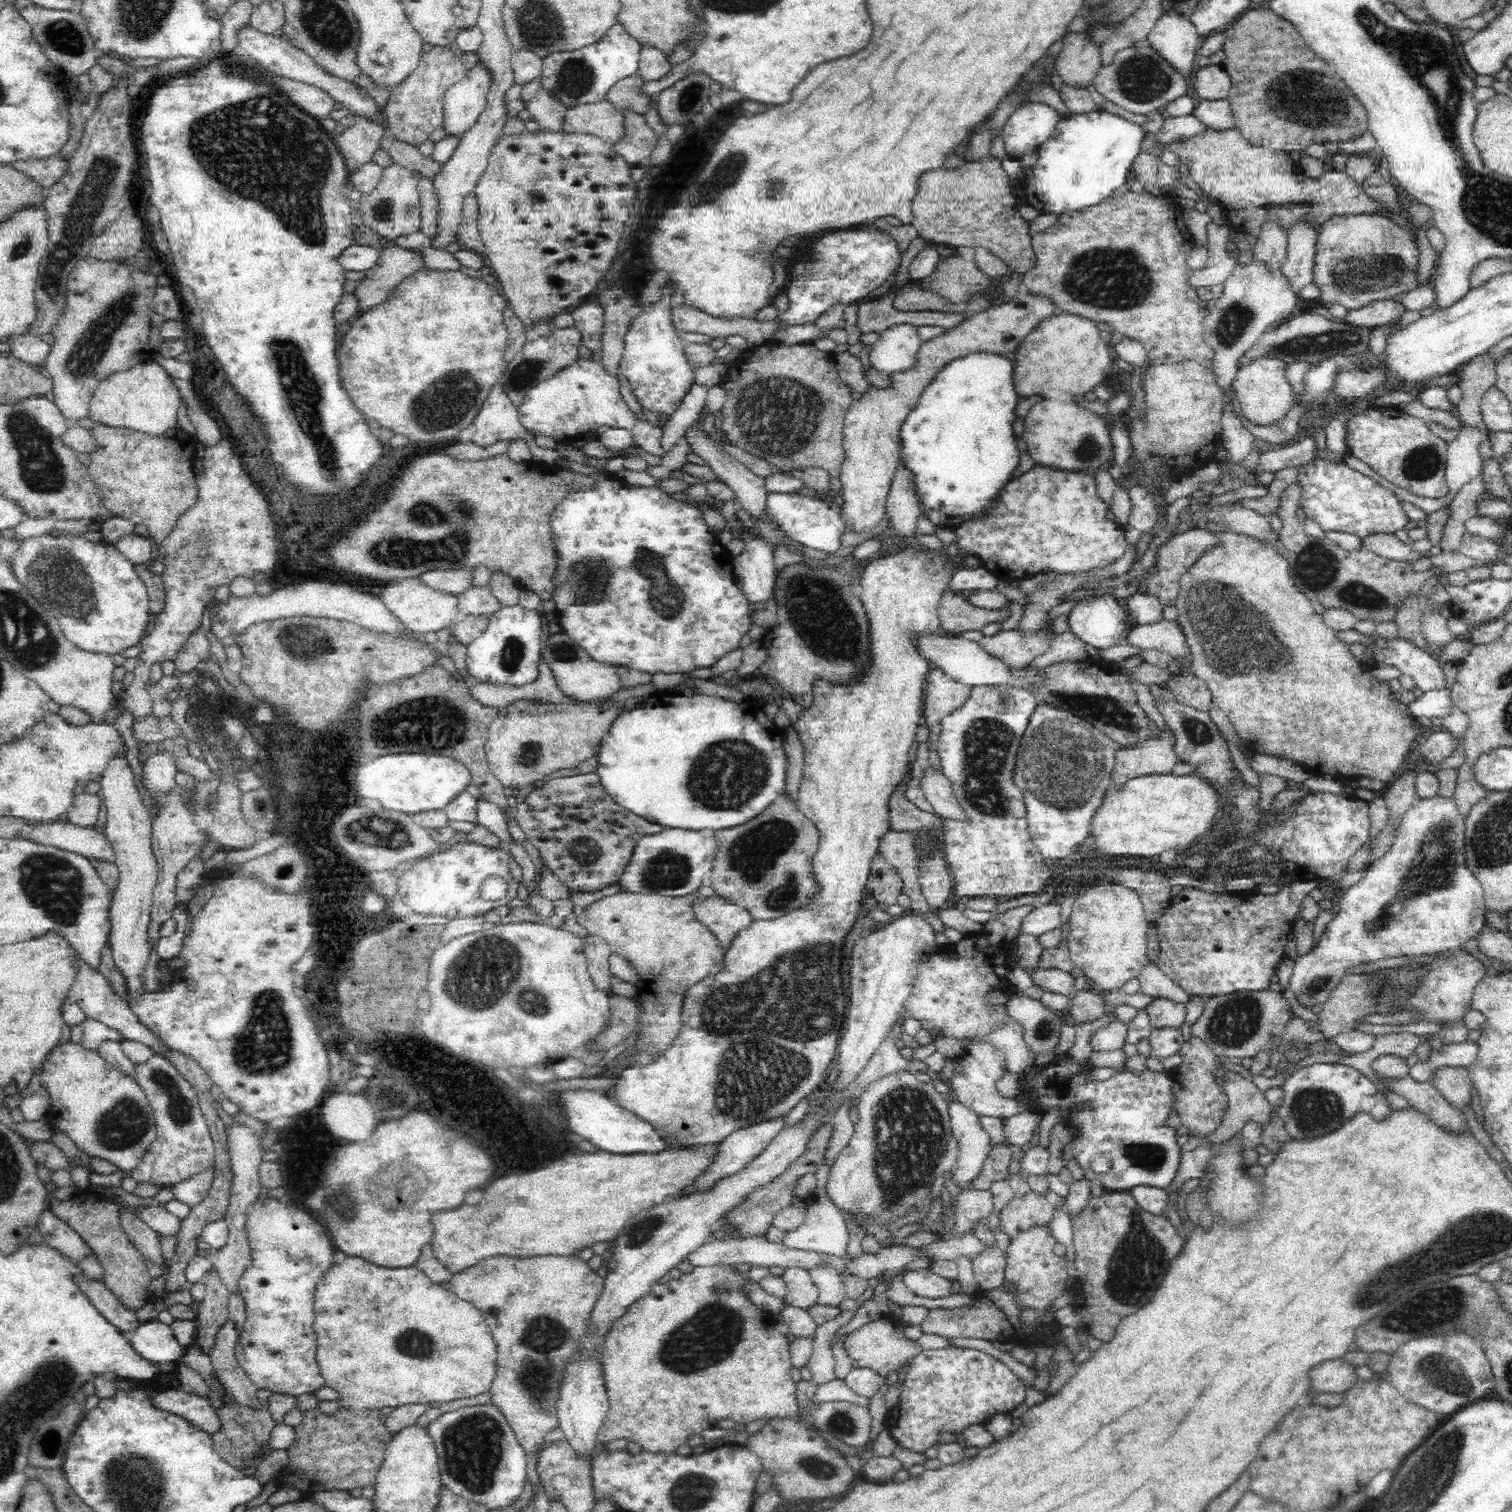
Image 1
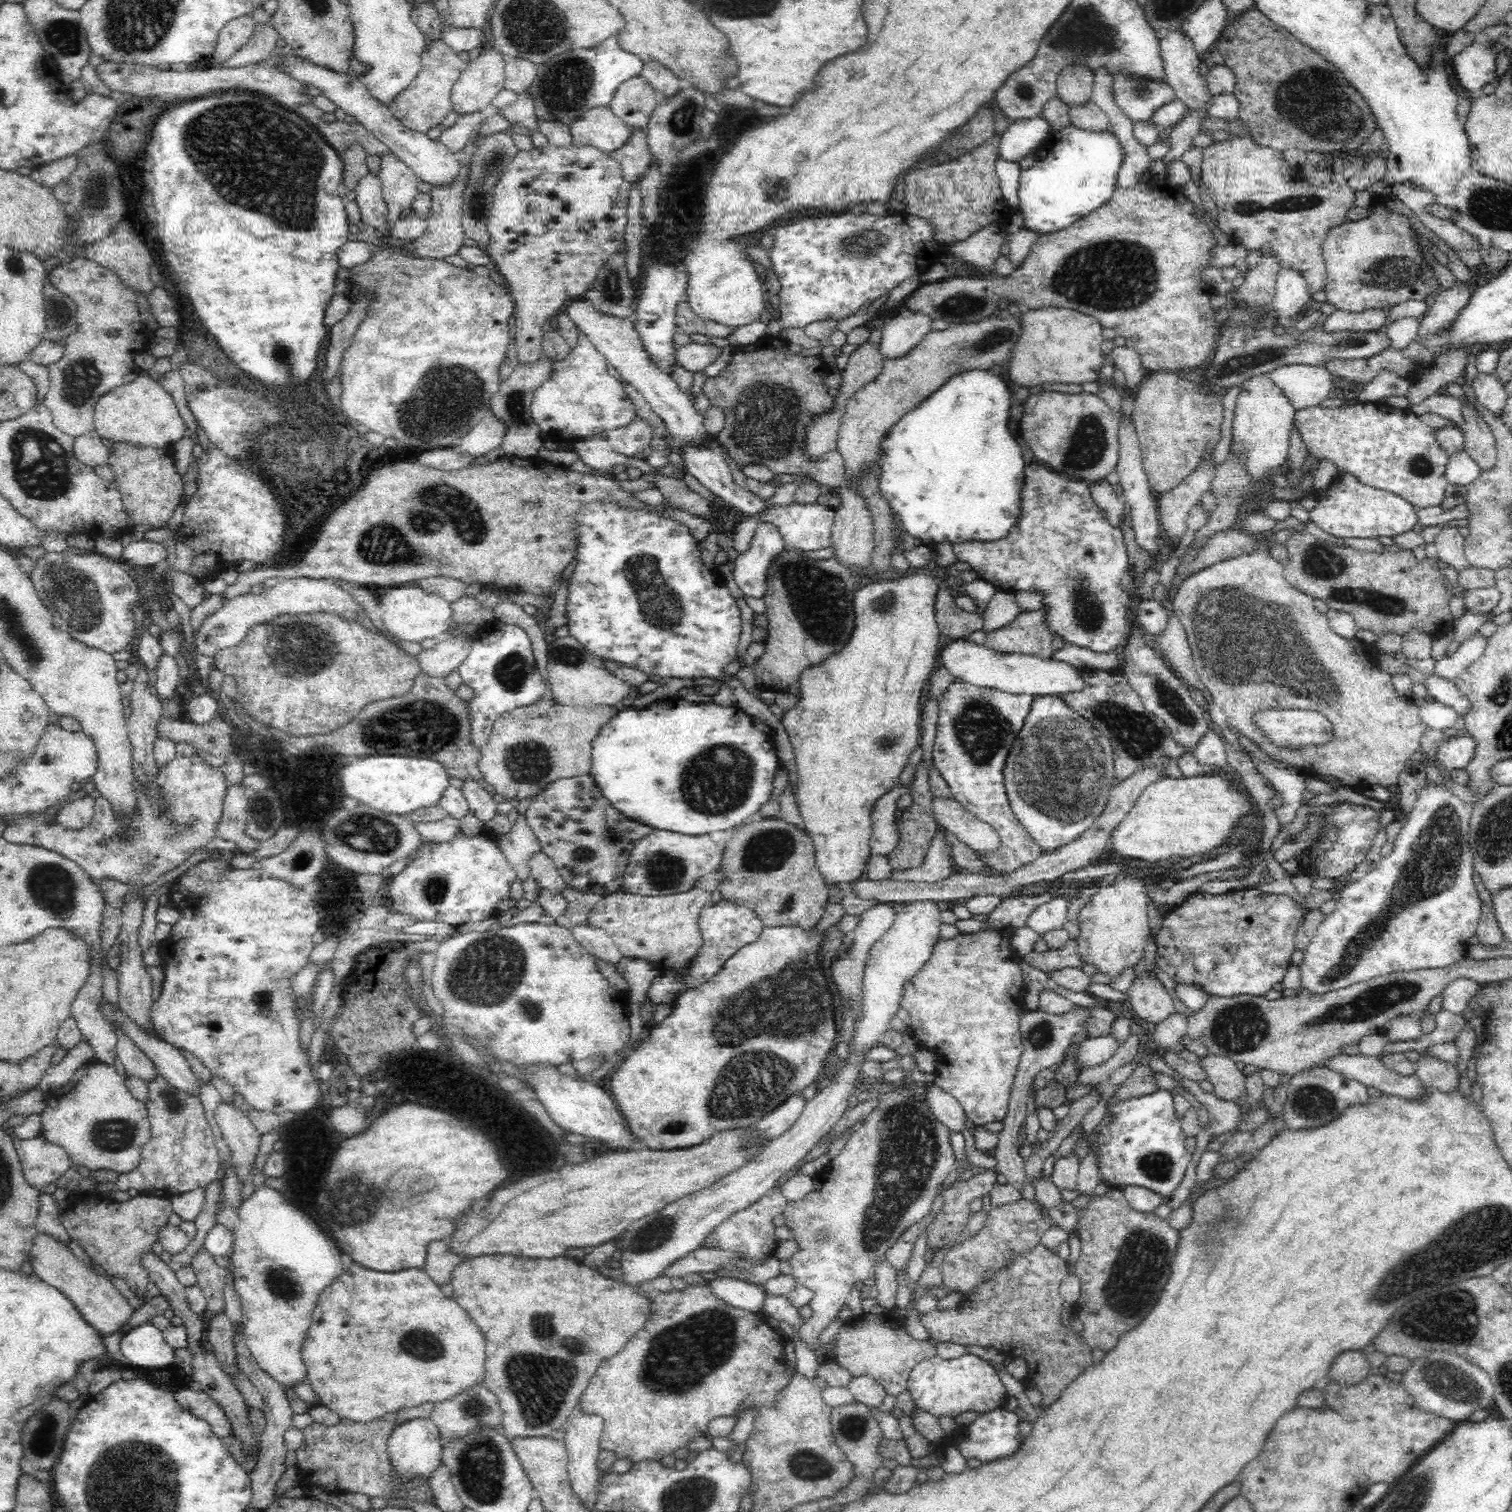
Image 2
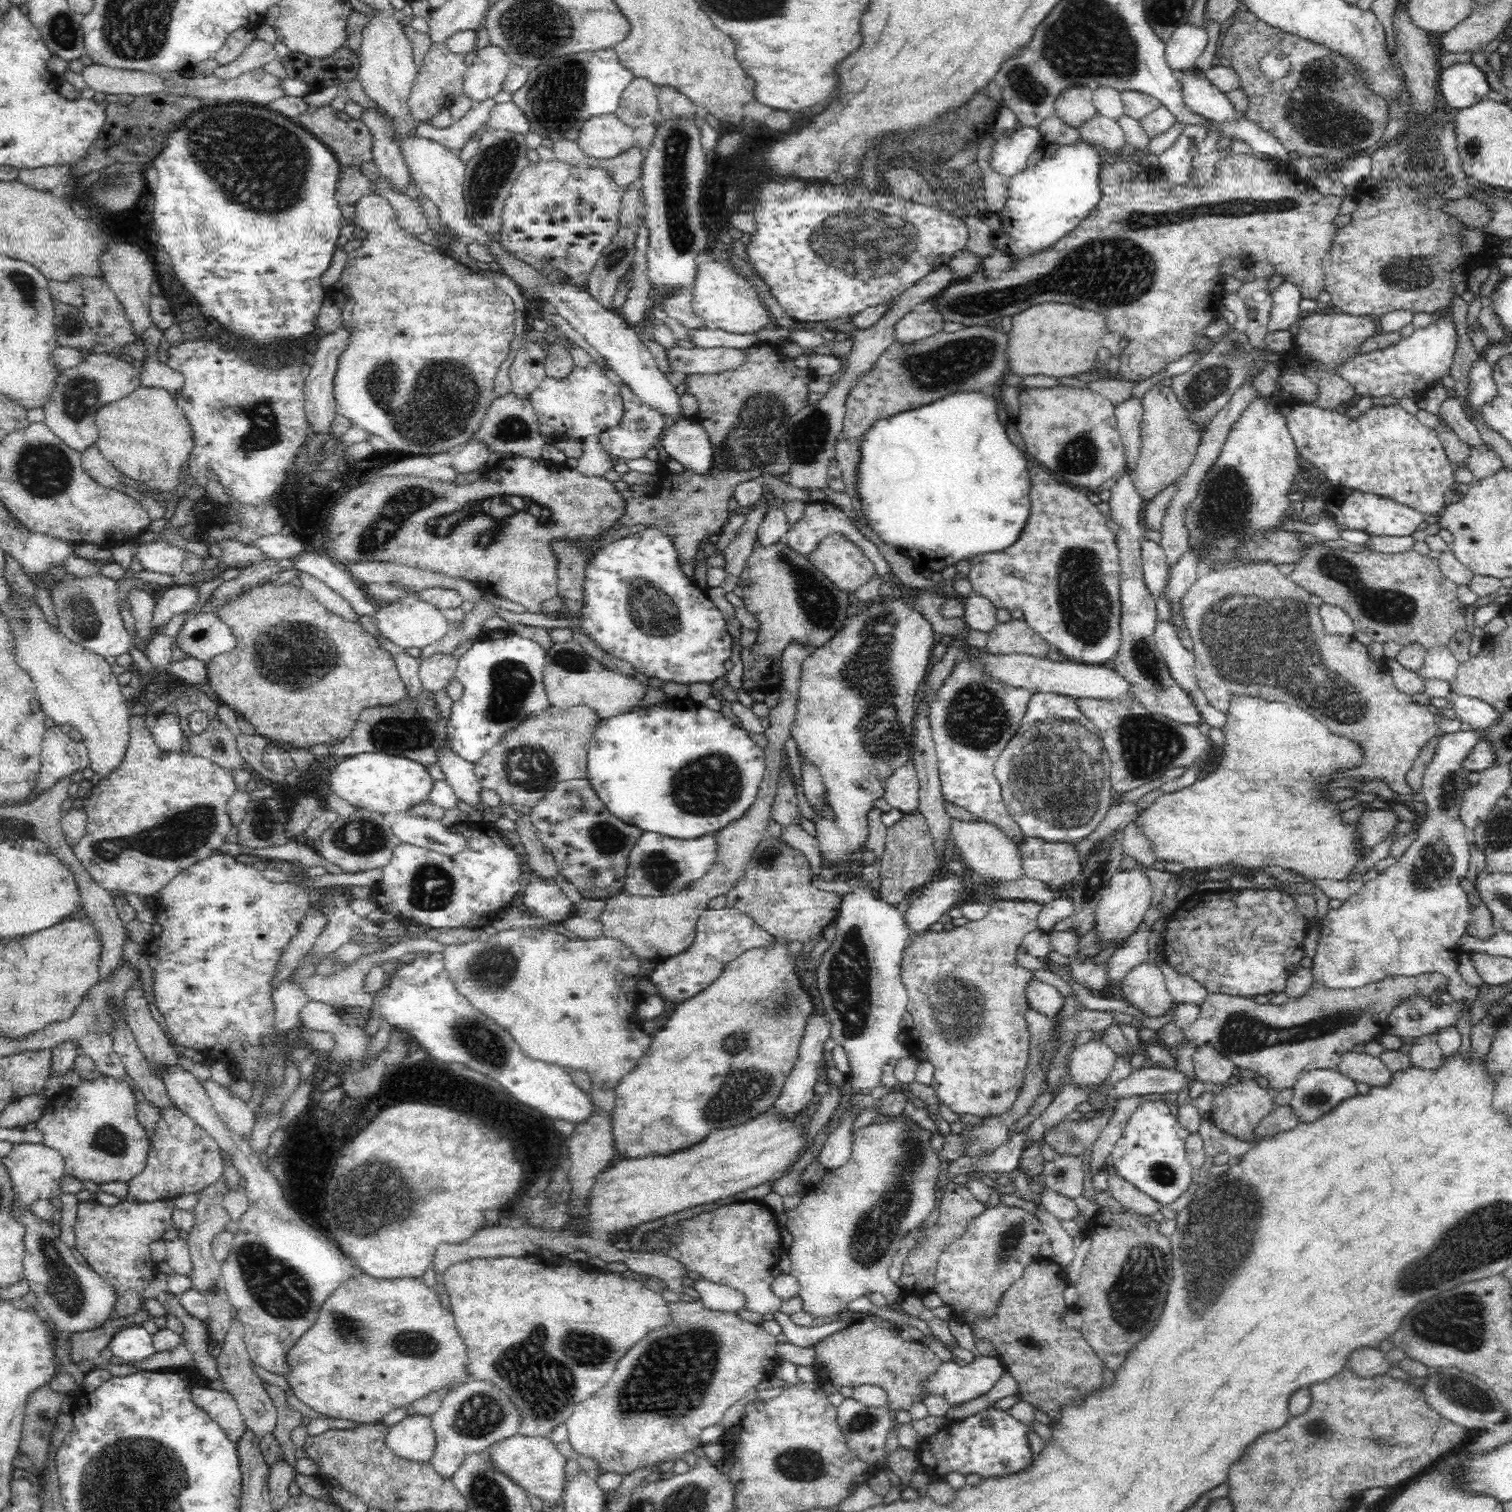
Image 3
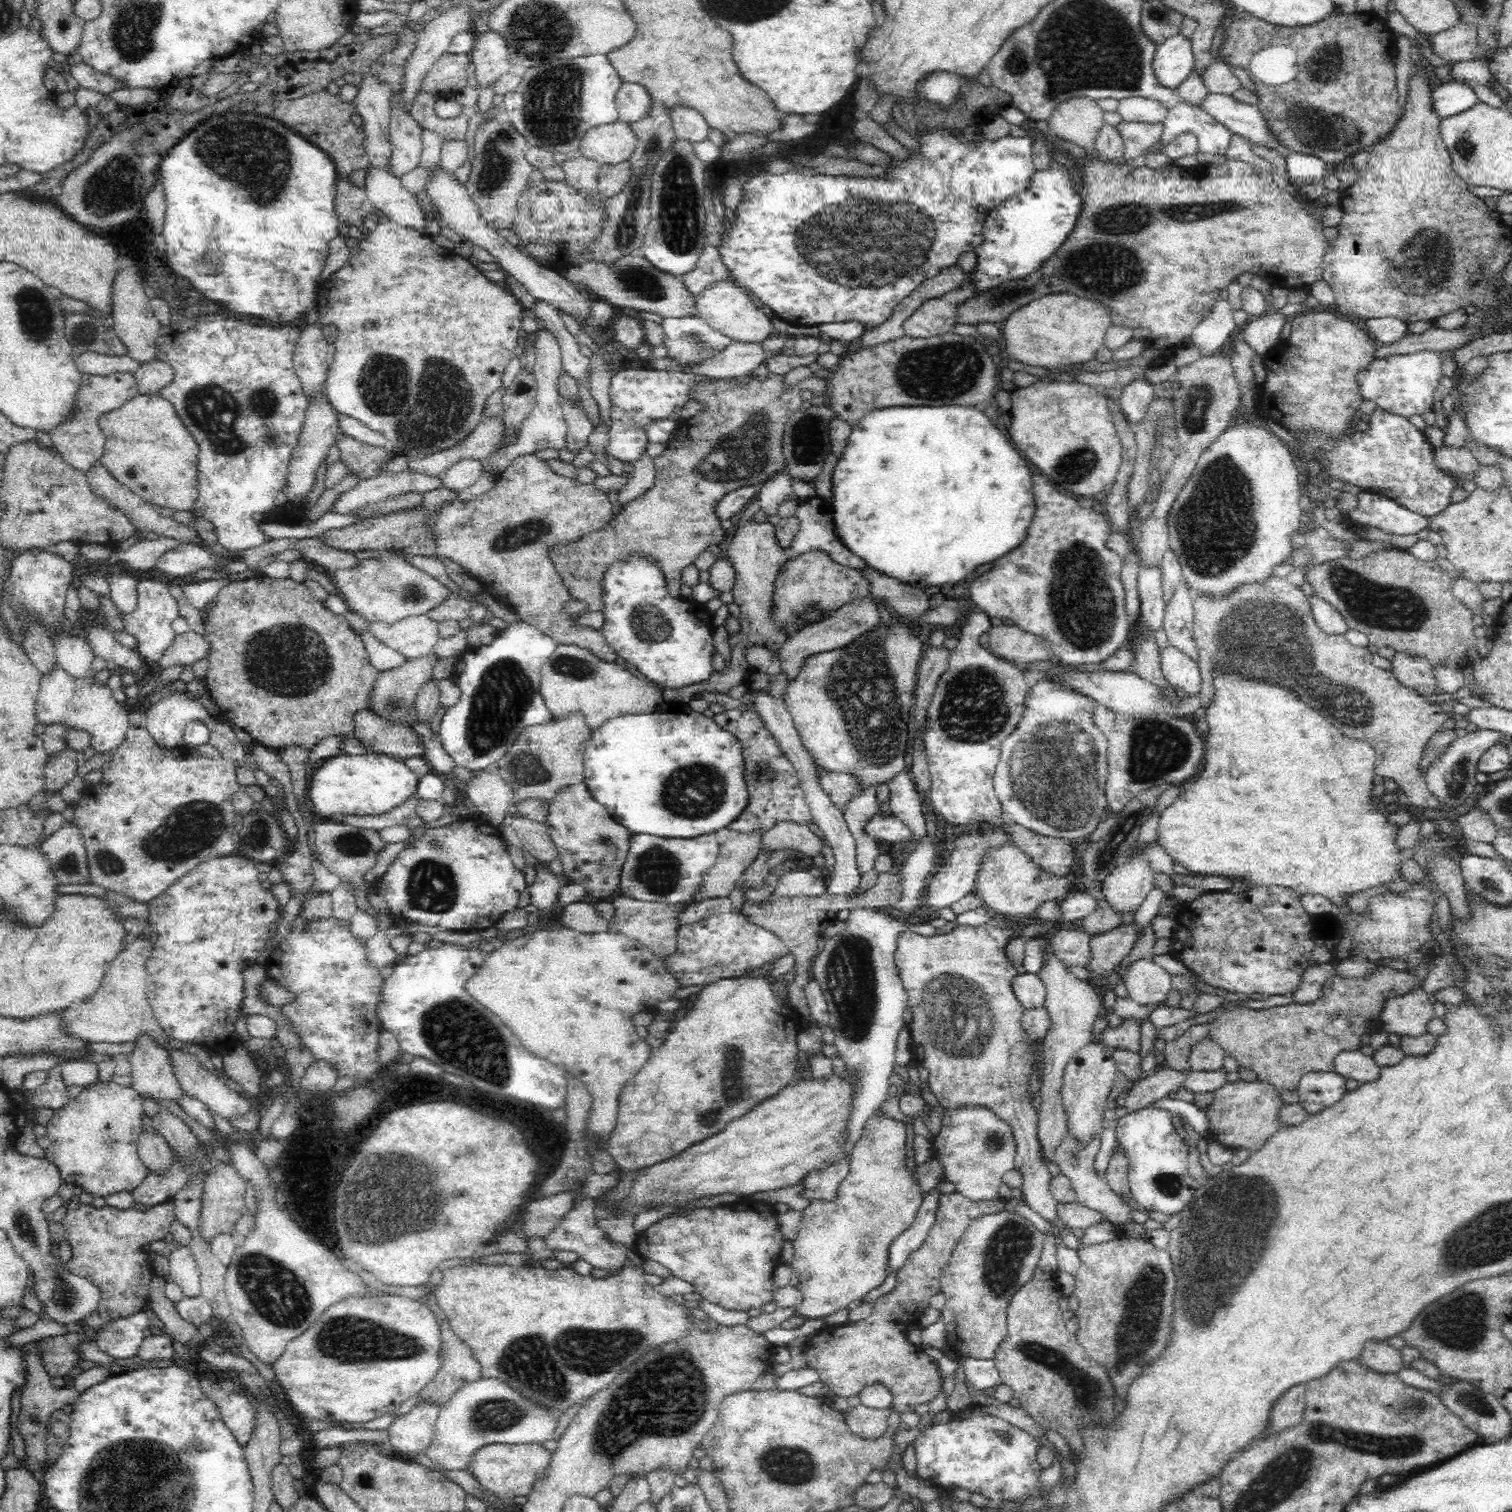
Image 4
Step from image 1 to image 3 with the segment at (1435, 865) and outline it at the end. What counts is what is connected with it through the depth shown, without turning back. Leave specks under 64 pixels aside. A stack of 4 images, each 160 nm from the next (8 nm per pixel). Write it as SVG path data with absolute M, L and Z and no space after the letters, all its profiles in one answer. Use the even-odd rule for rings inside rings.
M1474 730L1444 733L1440 737L1422 780L1420 799L1426 804L1426 810L1414 824L1416 836L1412 844L1392 866L1379 872L1373 880L1364 881L1354 894L1342 902L1342 906L1328 910L1320 926L1317 952L1313 954L1309 968L1315 983L1335 990L1356 989L1394 975L1415 977L1437 972L1448 977L1447 993L1452 998L1472 1003L1479 995L1478 988L1462 980L1458 973L1458 956L1463 953L1459 948L1460 938L1467 933L1468 922L1472 918L1468 895L1460 885L1470 866L1470 830L1464 825L1460 810L1463 792L1472 786L1467 780L1470 773L1462 769L1461 760L1481 740L1480 732Z

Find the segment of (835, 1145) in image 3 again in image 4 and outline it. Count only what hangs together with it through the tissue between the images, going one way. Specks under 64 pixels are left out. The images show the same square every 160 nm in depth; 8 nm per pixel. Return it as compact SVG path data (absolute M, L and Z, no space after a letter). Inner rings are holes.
M764 690L753 691L754 704L752 707L758 713L761 721L764 721L765 728L774 736L774 739L778 743L782 752L794 767L796 775L800 780L799 787L804 793L806 804L808 805L812 822L817 824L824 832L831 849L833 850L835 862L834 872L827 878L826 893L830 894L845 894L850 897L850 900L858 898L862 890L860 890L860 880L862 878L862 872L856 865L856 850L855 841L849 831L847 822L845 821L843 812L840 808L836 807L832 803L832 799L828 797L826 789L821 784L821 774L819 774L819 767L814 763L809 752L804 747L802 738L798 733L798 730L793 724L793 719L788 713L785 701L783 697L773 697ZM854 906L848 909L844 928L826 941L824 949L812 960L810 980L816 981L824 995L829 1014L829 1026L835 1034L838 1054L845 1062L849 1076L850 1110L848 1111L841 1155L825 1167L812 1169L805 1176L809 1200L835 1199L837 1187L849 1173L850 1156L862 1136L867 1120L888 1097L888 1078L892 1076L896 1040L904 1026L904 1012L909 1006L908 993L896 967L894 952L902 932L915 932L923 936L935 935L930 923L911 924L890 909Z

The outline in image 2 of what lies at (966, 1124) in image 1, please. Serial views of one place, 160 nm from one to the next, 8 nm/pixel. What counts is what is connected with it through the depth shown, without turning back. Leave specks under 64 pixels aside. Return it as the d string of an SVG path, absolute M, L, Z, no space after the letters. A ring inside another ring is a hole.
M926 1084L927 1091L924 1098L928 1101L932 1111L936 1113L938 1121L948 1127L952 1132L962 1132L966 1129L966 1111L962 1105L948 1092L944 1092L936 1084Z

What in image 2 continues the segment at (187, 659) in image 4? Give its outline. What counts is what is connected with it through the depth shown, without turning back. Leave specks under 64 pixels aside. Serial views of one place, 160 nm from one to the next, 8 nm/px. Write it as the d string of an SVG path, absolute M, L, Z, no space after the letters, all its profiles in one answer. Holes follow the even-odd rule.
M292 578L279 581L273 587L266 588L262 594L246 593L225 601L204 620L200 630L194 634L194 644L198 654L214 657L222 649L237 646L247 635L248 630L256 624L266 624L270 620L286 616L286 614L318 614L326 612L318 608L320 602L326 602L326 582L318 582L318 579Z

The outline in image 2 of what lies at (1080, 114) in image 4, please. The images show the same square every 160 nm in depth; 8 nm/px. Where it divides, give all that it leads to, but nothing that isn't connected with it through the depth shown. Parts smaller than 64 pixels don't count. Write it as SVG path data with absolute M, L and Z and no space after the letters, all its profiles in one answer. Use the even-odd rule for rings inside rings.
M1070 63L1058 73L1057 94L1067 105L1090 100L1094 86L1094 69L1082 63Z

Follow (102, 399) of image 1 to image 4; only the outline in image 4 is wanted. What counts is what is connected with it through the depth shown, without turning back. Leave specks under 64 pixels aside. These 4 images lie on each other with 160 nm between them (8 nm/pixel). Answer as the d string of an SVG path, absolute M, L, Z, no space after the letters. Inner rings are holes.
M138 394L122 406L101 414L97 421L106 438L99 461L108 468L114 478L156 508L192 512L199 495L196 488L199 446L170 401L160 394Z

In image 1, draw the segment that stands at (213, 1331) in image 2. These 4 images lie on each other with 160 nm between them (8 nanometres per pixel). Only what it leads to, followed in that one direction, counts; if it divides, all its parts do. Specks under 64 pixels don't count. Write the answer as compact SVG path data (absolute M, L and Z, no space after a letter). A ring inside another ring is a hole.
M228 1320L221 1327L209 1357L216 1377L224 1388L224 1394L242 1406L259 1407L262 1405L256 1398L259 1387L250 1382L234 1356L237 1336L237 1325Z

